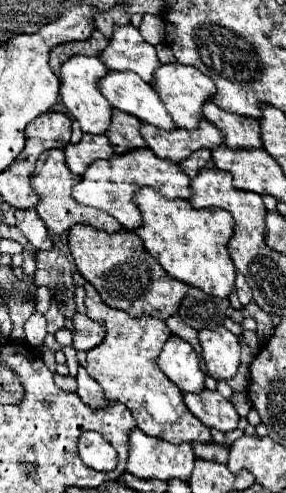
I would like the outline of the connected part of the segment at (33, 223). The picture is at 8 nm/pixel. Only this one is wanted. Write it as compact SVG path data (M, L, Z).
M18 209L16 211L16 227L24 233L24 237L36 247L36 249L52 249L52 239L48 235L46 225L42 223L42 219L38 217L36 209Z

